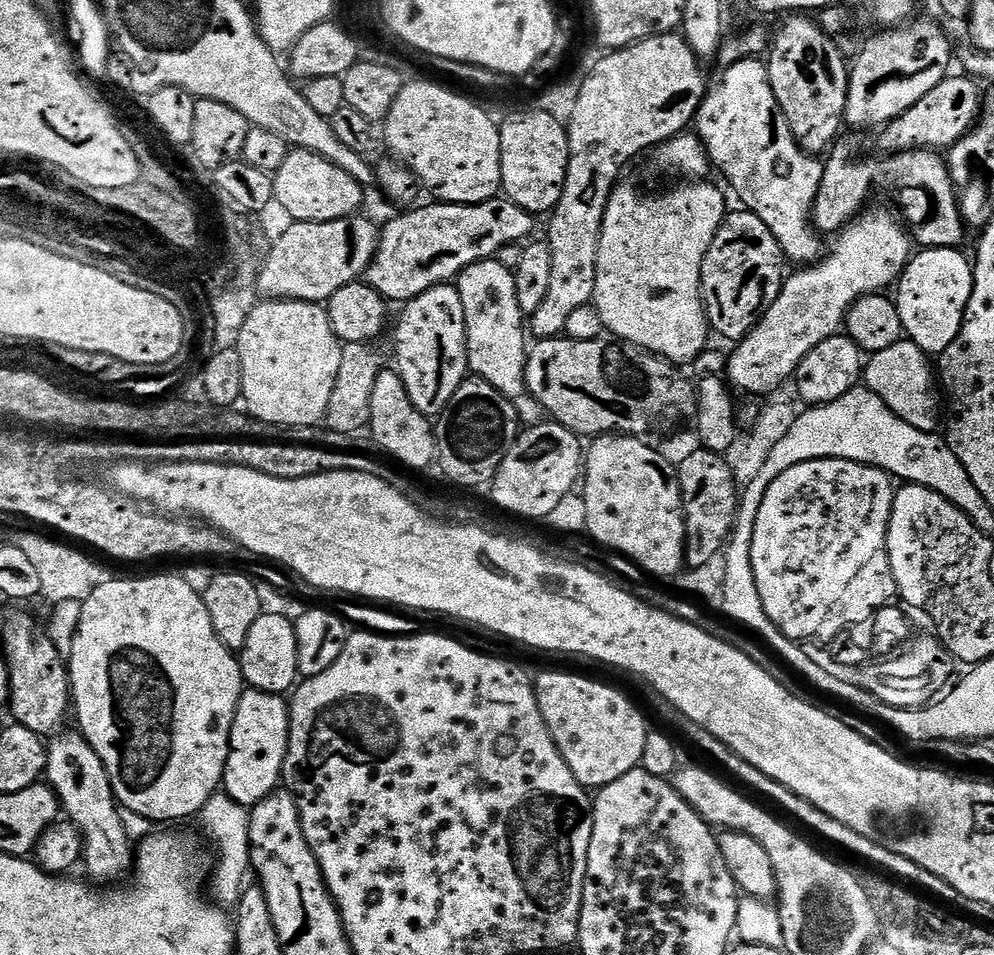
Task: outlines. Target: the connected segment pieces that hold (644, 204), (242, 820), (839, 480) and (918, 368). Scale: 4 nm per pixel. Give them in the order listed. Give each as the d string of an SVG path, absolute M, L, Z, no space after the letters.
M625 182L617 183L610 194L610 202L606 206L606 214L602 222L602 234L598 242L598 266L596 267L596 294L594 303L598 314L602 314L602 322L609 333L613 332L617 341L625 344L633 344L639 348L645 348L648 352L660 356L664 360L670 360L677 366L685 366L708 344L710 329L708 315L704 313L704 299L700 293L700 275L702 274L702 262L706 258L706 250L710 250L710 242L714 242L714 234L722 226L726 215L724 208L724 196L709 182L680 182L677 188L664 192L661 196L636 196L636 192Z
M227 794L211 796L204 809L198 813L198 821L208 831L210 839L216 843L216 873L210 876L210 892L212 890L215 903L220 906L235 906L240 903L240 893L246 887L244 875L249 875L252 866L250 850L250 818L249 809L245 805L231 800Z
M816 459L798 463L790 470L783 471L767 488L762 506L758 510L758 518L755 519L754 538L751 539L751 565L754 566L755 582L758 583L758 594L762 599L763 609L766 610L767 617L779 627L780 632L788 640L804 642L809 639L820 624L821 617L824 617L828 606L840 596L845 584L858 575L864 567L864 561L868 560L872 553L877 553L882 541L887 540L895 489L893 479L882 469L848 459Z
M901 340L894 346L873 353L865 363L862 378L865 387L878 394L904 422L923 432L936 432L939 422L940 425L942 422L942 402L936 376L928 360L929 355L916 343Z

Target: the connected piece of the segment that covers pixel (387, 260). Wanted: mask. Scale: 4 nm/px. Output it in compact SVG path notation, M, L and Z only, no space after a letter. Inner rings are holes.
M497 198L477 204L431 203L425 208L416 206L411 210L401 211L404 212L401 216L394 217L388 225L380 228L378 250L368 267L366 283L374 290L378 290L378 294L389 302L395 302L395 300L407 302L418 298L418 294L434 286L455 281L470 265L477 264L479 260L495 258L502 250L502 246L527 241L531 237L528 235L536 228L537 217L533 213L522 210L522 206L518 206L513 200L507 198Z

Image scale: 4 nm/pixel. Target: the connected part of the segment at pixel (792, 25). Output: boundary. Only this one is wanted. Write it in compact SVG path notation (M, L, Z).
M792 14L770 40L770 47L766 53L768 77L770 86L774 90L774 98L780 107L779 115L782 123L790 126L790 134L800 144L800 149L809 154L827 153L833 147L836 135L840 132L840 124L845 123L844 111L848 101L848 73L849 61L844 61L840 48L835 39L829 36L819 23L808 14Z

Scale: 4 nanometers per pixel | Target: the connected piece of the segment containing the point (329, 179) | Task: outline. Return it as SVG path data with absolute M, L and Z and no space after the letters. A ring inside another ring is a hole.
M304 148L289 151L286 162L275 172L272 184L275 203L280 203L296 222L330 222L355 216L363 209L360 207L364 204L365 185L354 182L354 178L334 166L334 162L326 162L326 158Z

